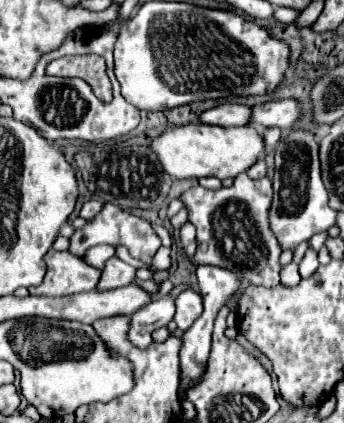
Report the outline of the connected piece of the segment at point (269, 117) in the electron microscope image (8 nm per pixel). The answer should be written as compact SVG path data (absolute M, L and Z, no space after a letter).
M270 100L252 108L248 124L260 128L280 128L288 132L298 116L300 116L300 108L294 100L278 100L278 102Z

